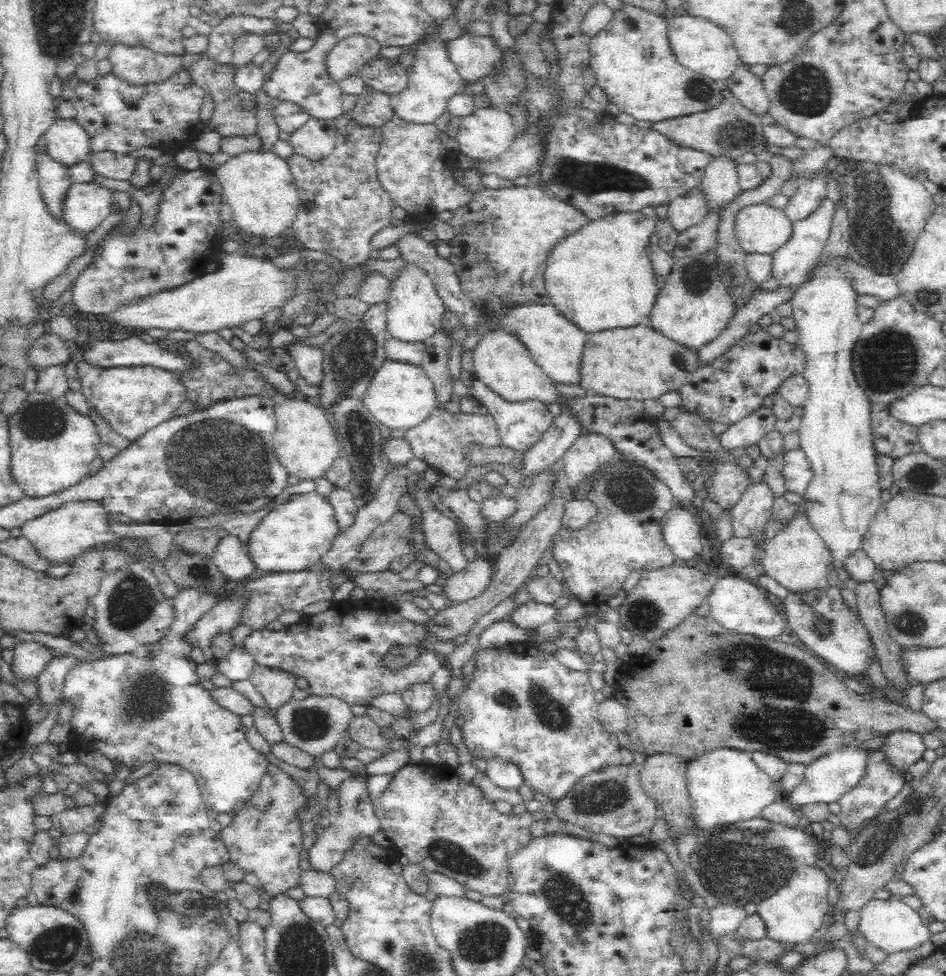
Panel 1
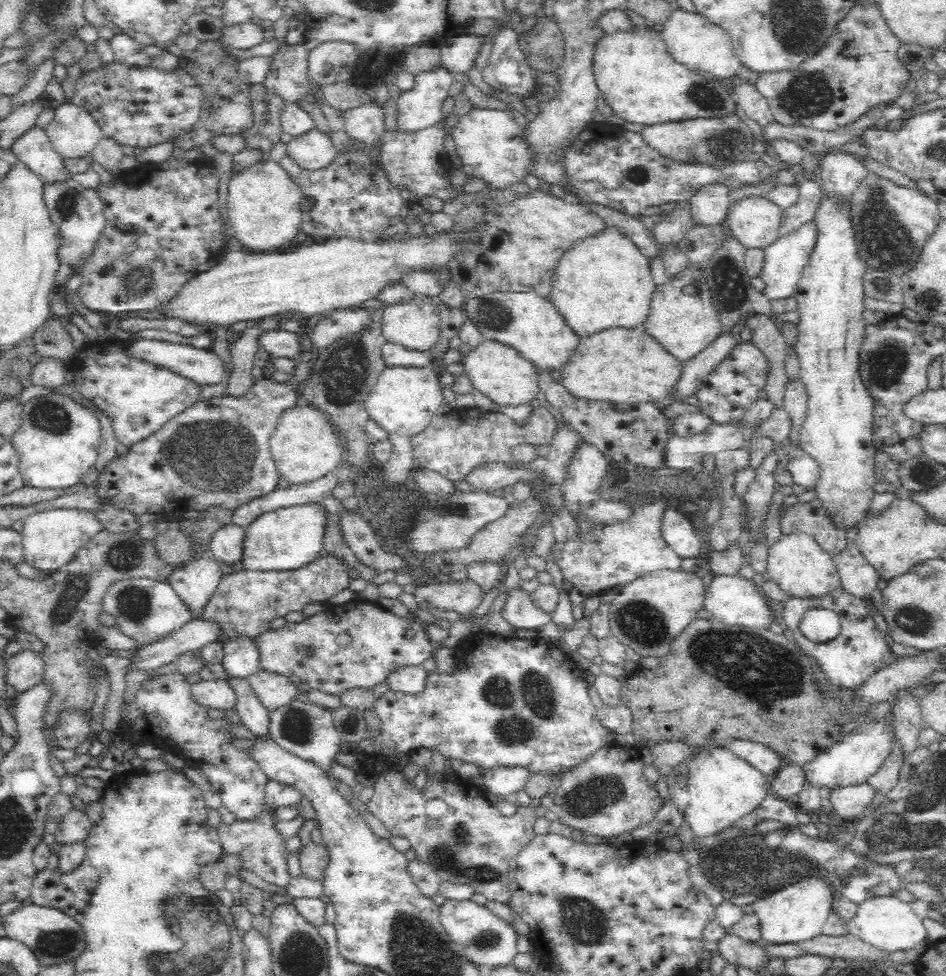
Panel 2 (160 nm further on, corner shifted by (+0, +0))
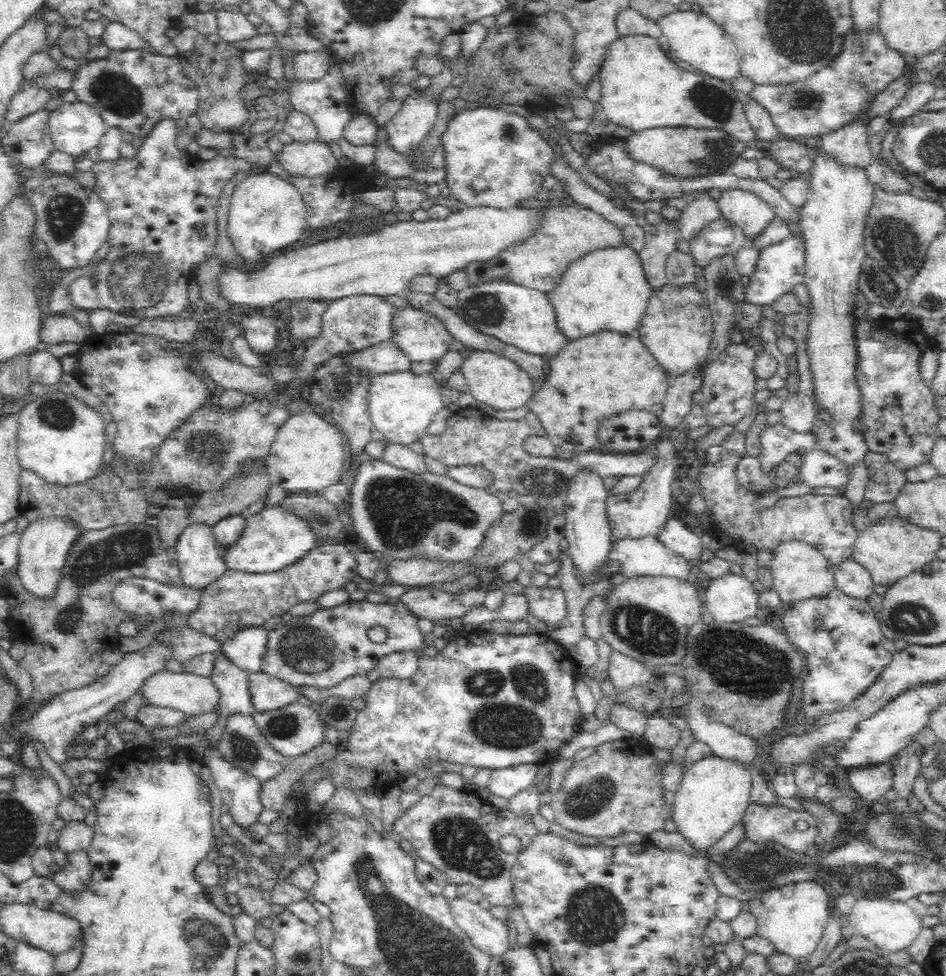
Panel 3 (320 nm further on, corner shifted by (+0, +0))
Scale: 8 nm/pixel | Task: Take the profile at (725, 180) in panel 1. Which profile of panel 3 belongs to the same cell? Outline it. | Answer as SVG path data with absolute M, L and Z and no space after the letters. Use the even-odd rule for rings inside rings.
M710 194L695 195L694 200L686 204L678 220L682 240L690 240L704 227L721 219L721 211L716 198Z

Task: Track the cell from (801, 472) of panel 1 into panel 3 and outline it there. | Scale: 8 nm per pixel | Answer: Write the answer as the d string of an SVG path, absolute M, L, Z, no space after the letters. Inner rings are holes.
M814 448L806 451L797 468L798 476L803 484L812 489L821 487L838 488L842 484L848 484L847 470L833 456Z

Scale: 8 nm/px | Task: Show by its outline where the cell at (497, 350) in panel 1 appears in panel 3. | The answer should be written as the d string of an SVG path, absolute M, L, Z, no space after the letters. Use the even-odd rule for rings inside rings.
M473 350L468 359L462 364L460 371L463 373L467 387L466 390L476 400L496 410L514 410L527 404L534 395L530 375L513 360L499 356L494 352Z

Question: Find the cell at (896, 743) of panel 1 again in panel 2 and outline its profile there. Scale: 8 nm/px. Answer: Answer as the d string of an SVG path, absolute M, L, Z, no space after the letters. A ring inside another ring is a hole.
M894 736L894 742L892 742L892 748L890 748L890 754L884 760L884 763L866 781L872 784L872 787L876 788L876 791L885 794L894 790L898 786L898 780L900 780L900 768L903 763L908 760L907 753L904 746Z

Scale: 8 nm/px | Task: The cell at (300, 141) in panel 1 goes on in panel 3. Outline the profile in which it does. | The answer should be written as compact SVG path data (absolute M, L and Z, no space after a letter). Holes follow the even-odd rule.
M316 137L306 142L293 141L283 146L279 154L280 164L288 174L315 177L338 167L336 156L326 141Z

